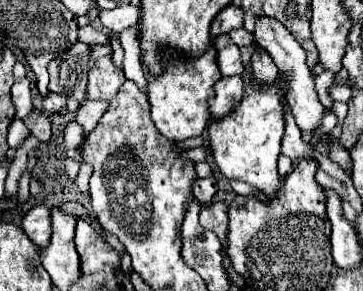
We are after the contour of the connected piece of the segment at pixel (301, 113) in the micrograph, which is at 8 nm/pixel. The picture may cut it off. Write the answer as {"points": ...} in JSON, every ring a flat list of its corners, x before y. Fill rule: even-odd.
{"points":[[258,17,256,19,256,27,254,27,254,41,268,51,268,55,272,57,272,61,276,63,276,67,280,69,282,77,288,81,288,95,286,101,292,109,292,115,296,119,296,125,302,131,314,131,320,125,320,119,324,115,324,107,318,101,316,89,314,89,314,75,310,73,310,69,306,67,306,51,302,49,302,45,294,39,294,35,274,17]]}

